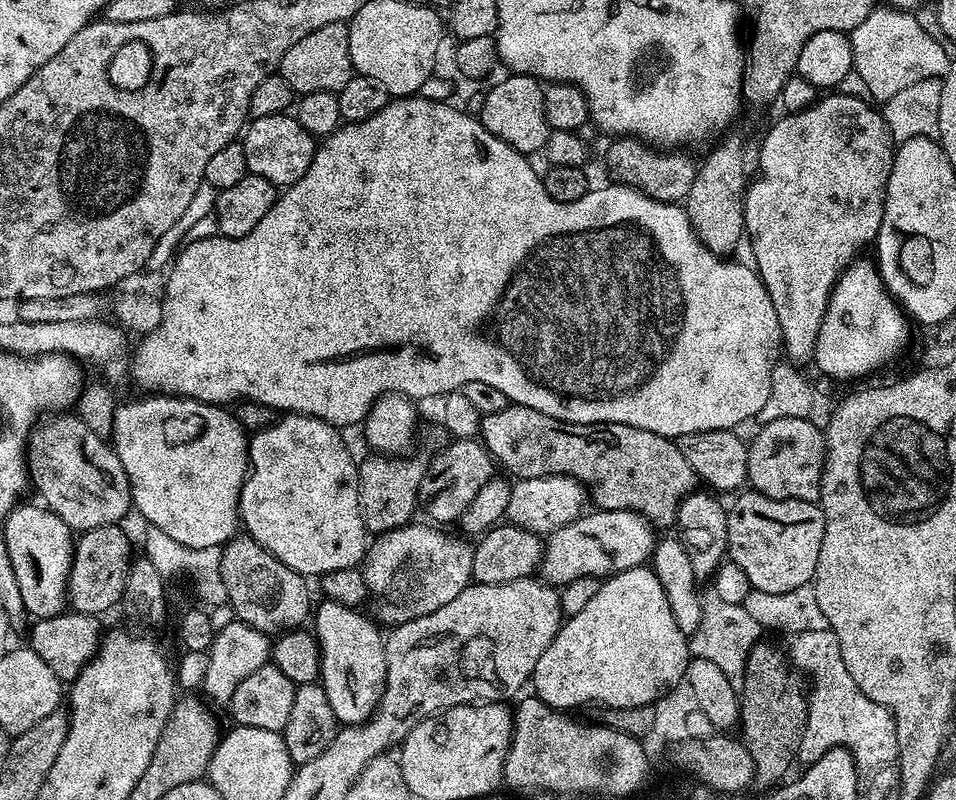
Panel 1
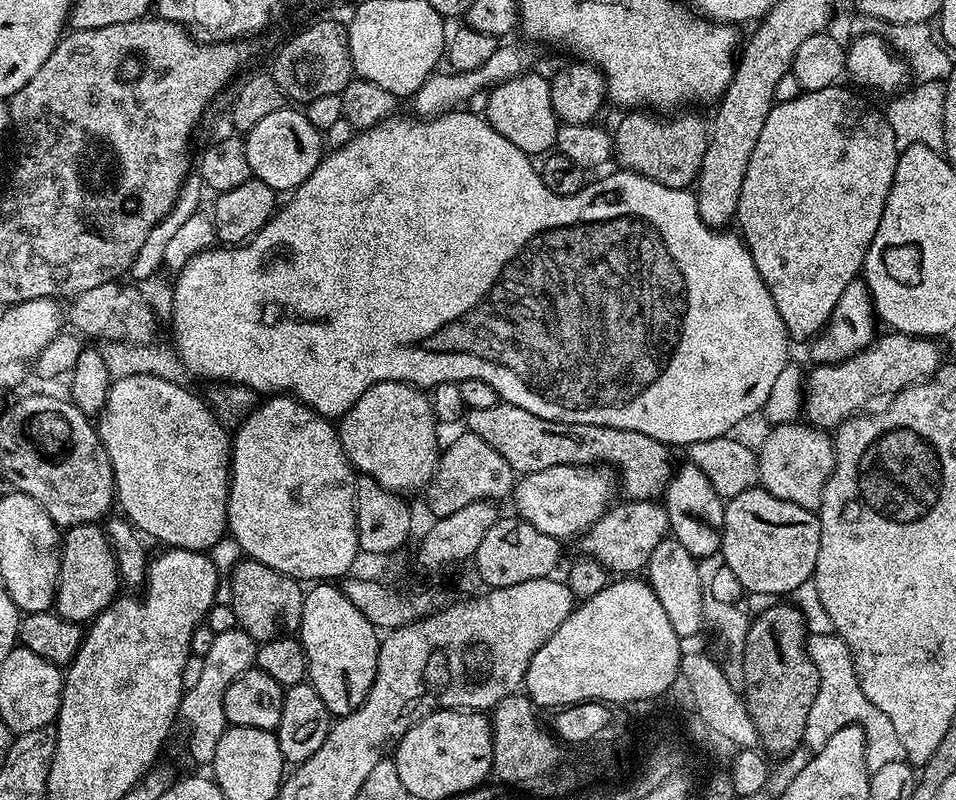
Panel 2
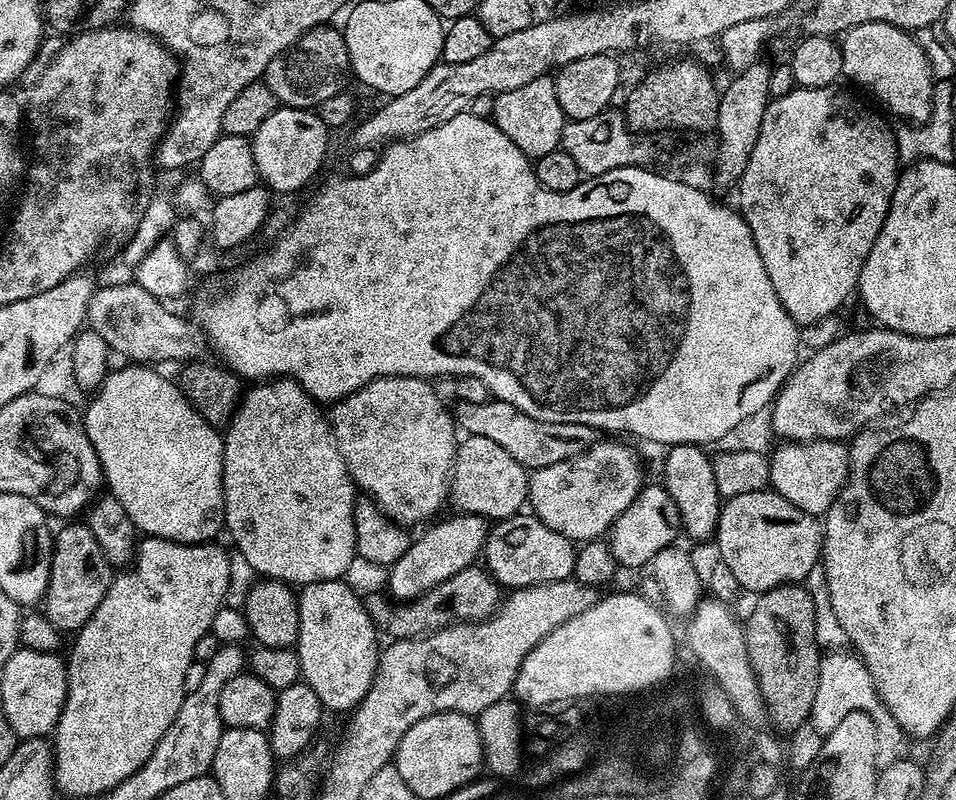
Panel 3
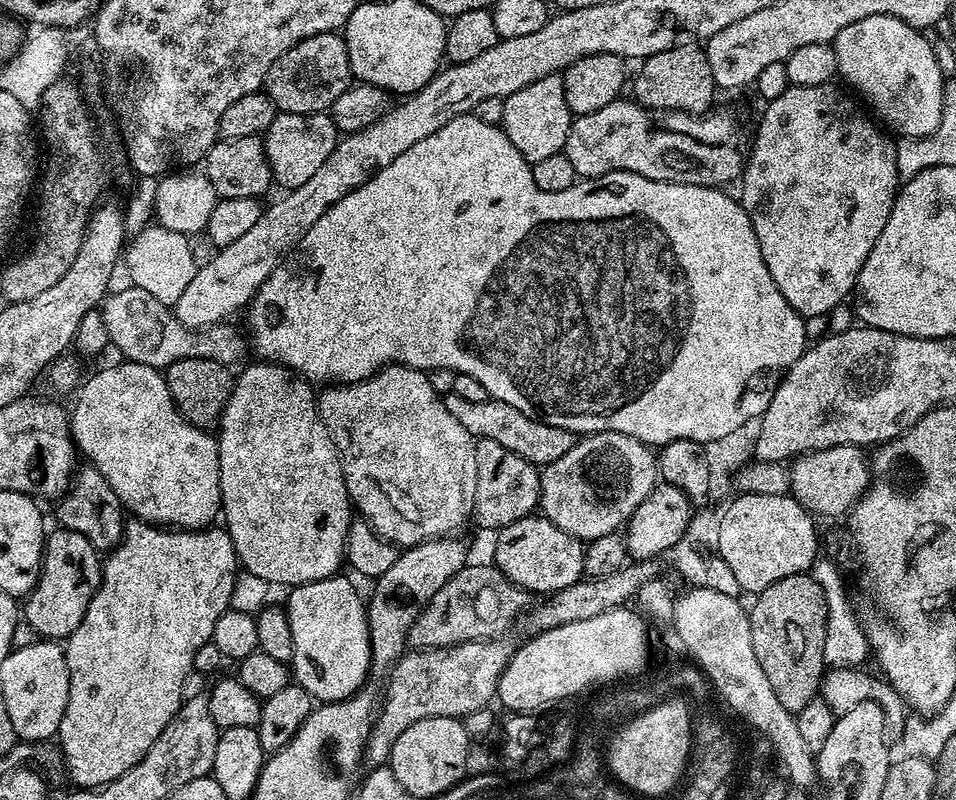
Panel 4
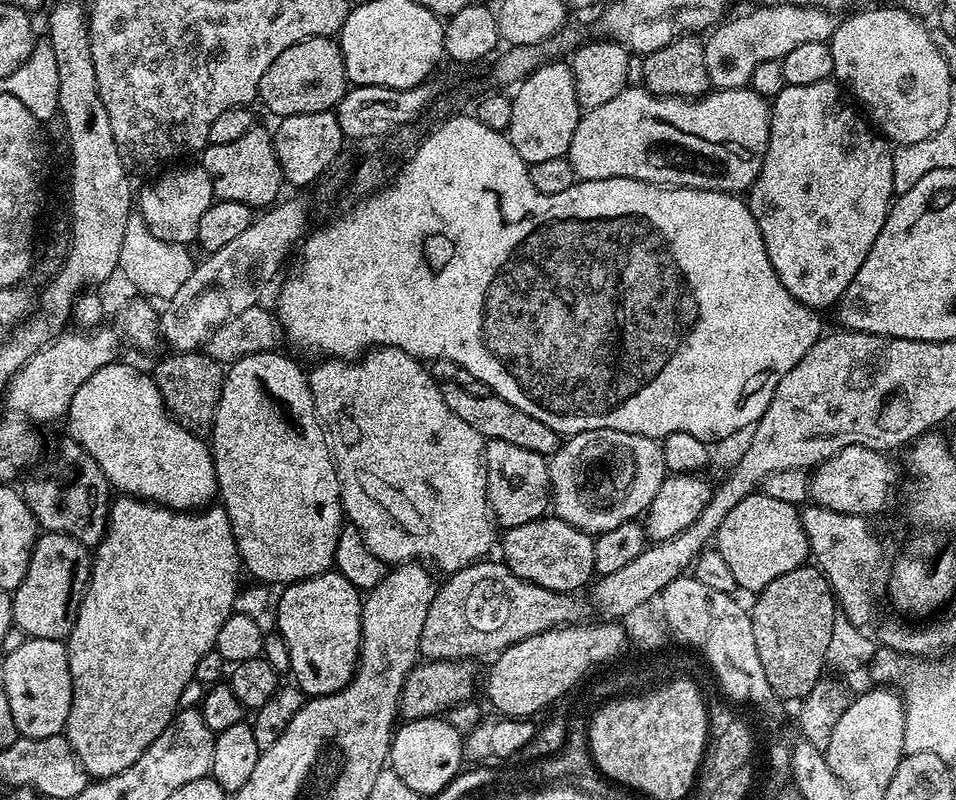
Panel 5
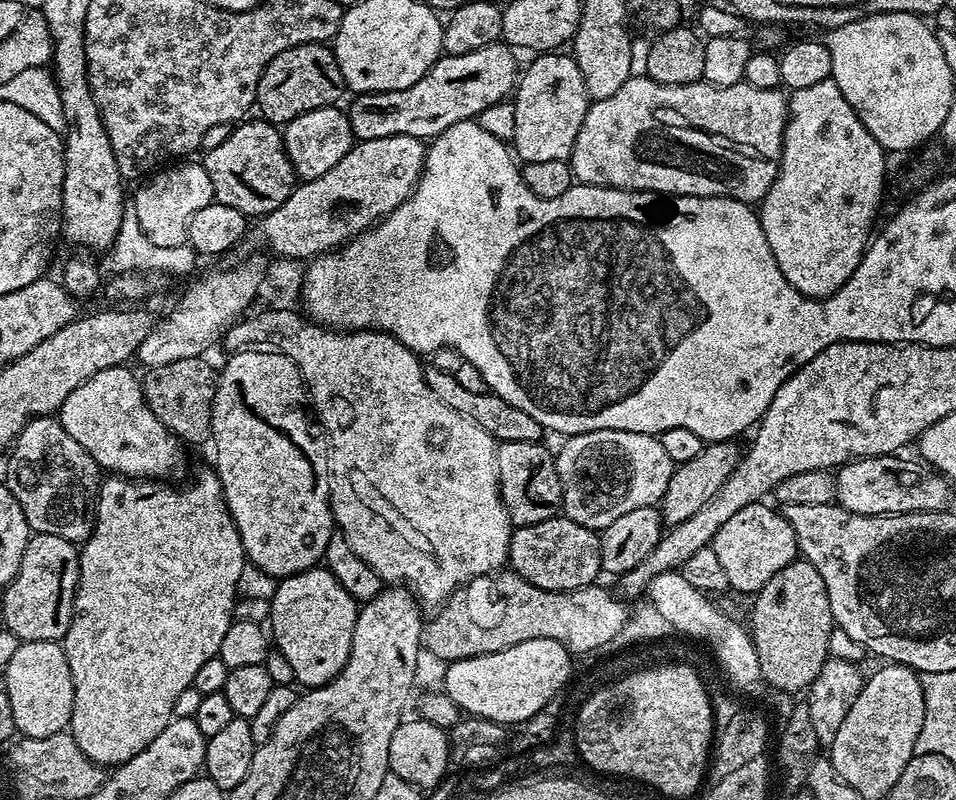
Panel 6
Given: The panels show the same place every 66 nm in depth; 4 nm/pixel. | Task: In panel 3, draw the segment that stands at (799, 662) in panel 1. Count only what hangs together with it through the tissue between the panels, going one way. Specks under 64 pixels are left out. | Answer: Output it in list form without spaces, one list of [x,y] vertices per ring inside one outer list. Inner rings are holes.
[[[848,650],[829,651],[820,657],[820,677],[810,723],[817,732],[827,734],[846,718],[846,714],[864,712],[876,723],[876,759],[881,765],[890,764],[901,755],[900,743],[906,740],[898,722],[882,702],[863,660]]]

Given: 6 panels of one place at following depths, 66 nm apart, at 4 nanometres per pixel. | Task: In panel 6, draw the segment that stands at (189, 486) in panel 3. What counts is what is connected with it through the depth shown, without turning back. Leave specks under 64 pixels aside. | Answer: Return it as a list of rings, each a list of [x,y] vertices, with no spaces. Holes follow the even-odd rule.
[[[121,366],[110,370],[98,370],[94,378],[86,378],[66,402],[62,402],[58,419],[61,426],[94,458],[94,462],[100,465],[105,473],[123,476],[125,478],[135,478],[138,480],[155,480],[157,482],[171,481],[171,476],[180,476],[184,472],[184,467],[188,464],[188,456],[185,445],[171,432],[150,410],[148,401],[144,398],[144,389],[141,381],[136,380],[136,376],[131,372],[131,367]]]

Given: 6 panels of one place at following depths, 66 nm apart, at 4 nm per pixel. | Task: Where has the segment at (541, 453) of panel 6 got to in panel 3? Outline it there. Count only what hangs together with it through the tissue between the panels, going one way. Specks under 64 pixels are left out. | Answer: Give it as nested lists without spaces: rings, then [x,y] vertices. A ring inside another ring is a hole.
[[[465,435],[457,443],[456,458],[450,469],[450,504],[470,516],[482,516],[489,522],[517,515],[528,504],[529,469],[523,468],[494,438]]]

